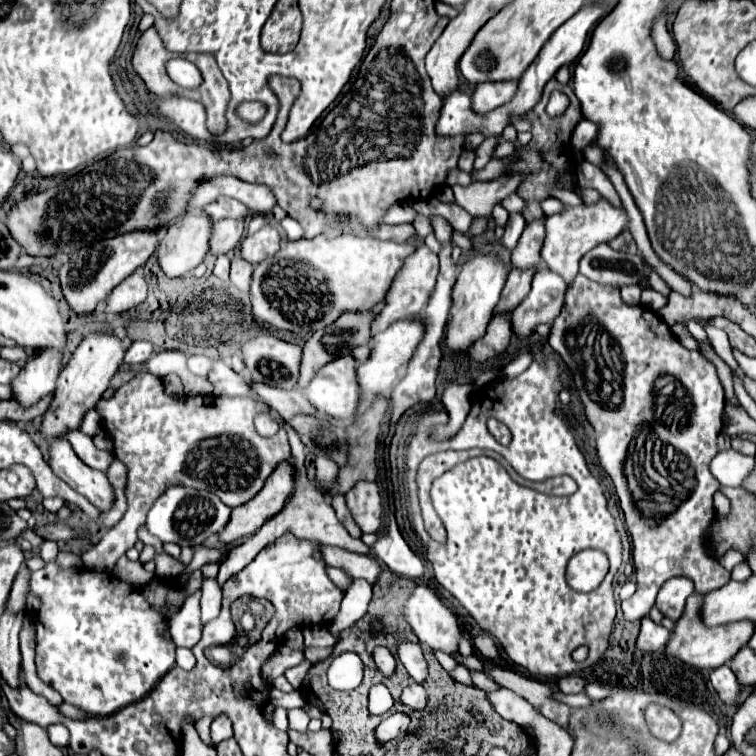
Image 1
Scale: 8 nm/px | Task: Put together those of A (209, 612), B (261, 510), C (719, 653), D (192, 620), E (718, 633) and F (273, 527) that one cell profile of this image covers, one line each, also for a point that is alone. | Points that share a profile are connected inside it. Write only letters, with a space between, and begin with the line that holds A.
A
B
C E
D
F

